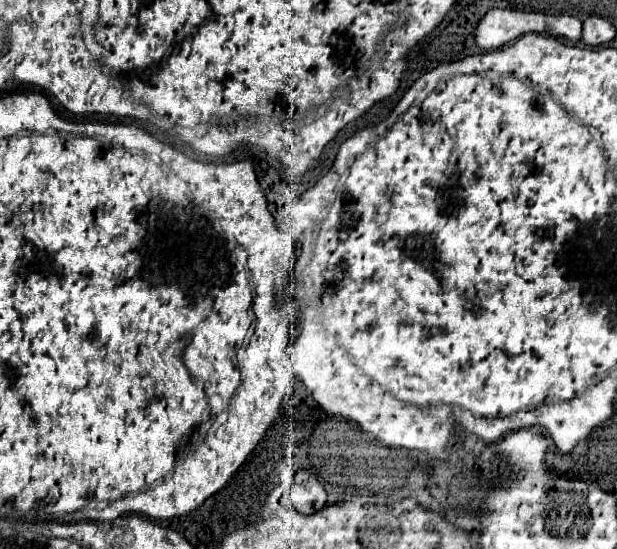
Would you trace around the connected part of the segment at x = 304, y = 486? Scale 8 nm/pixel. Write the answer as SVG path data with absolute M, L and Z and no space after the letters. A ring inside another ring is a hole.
M301 468L295 472L291 498L293 498L291 506L297 512L309 514L309 512L315 512L325 506L327 494L325 494L325 488L321 486L321 482L315 478L315 474L307 468Z

